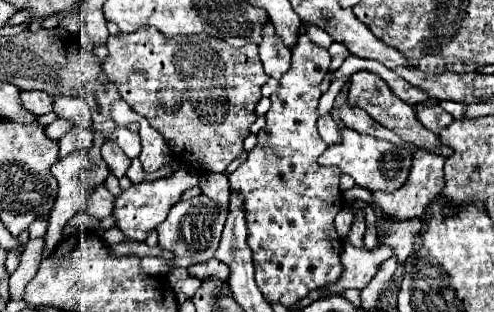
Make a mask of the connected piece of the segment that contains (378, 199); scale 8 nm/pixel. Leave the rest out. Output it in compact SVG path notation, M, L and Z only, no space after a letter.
M420 150L412 158L414 158L414 162L412 162L410 178L406 180L406 184L398 192L392 192L392 194L372 192L372 204L378 206L382 210L382 214L386 214L386 222L388 224L394 224L396 220L402 222L402 220L408 220L408 218L414 218L414 216L424 216L428 204L432 200L436 200L438 194L444 188L444 172L442 172L444 158L442 156L430 154L426 150Z

